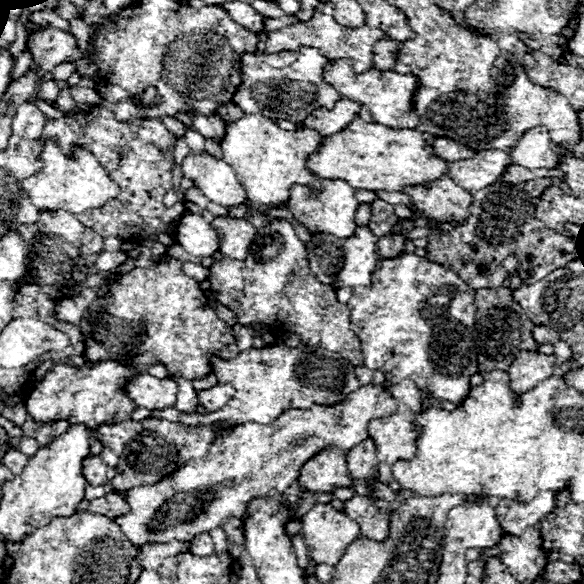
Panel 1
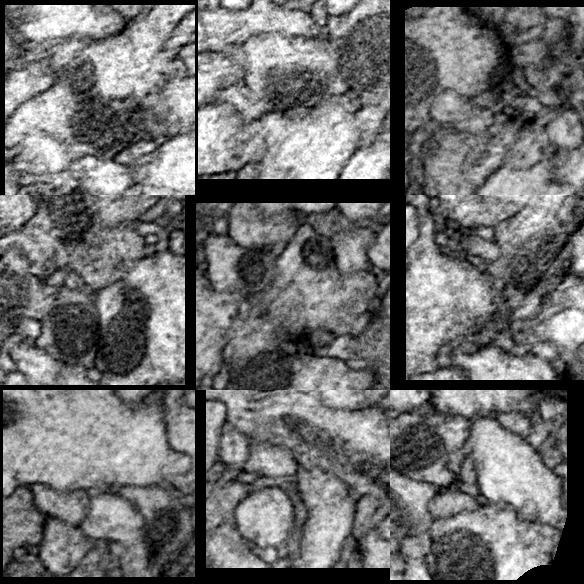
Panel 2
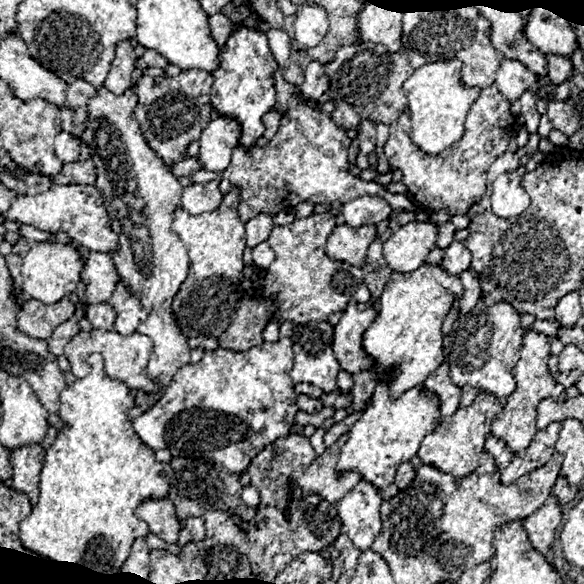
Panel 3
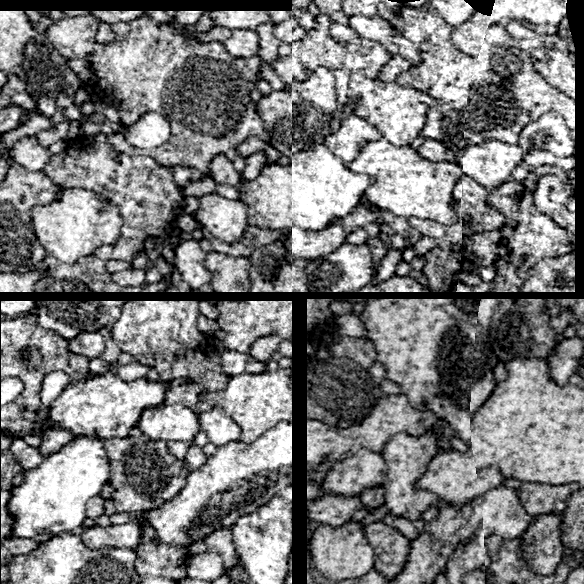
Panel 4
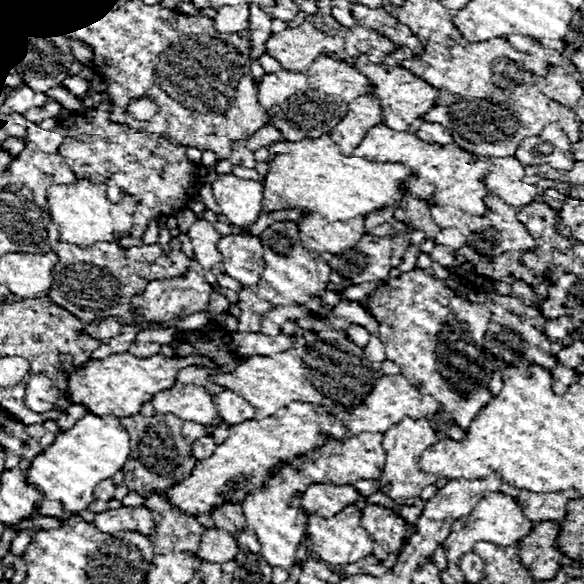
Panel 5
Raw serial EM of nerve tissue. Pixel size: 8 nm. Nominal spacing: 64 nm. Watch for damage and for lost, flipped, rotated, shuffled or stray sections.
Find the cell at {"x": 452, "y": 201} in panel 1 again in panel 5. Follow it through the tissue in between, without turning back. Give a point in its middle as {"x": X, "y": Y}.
{"x": 500, "y": 232}

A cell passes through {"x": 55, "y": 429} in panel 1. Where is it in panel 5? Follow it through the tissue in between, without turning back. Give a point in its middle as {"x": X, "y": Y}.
{"x": 68, "y": 418}

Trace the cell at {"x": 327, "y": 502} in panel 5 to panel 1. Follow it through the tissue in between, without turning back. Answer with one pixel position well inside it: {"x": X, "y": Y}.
{"x": 328, "y": 471}

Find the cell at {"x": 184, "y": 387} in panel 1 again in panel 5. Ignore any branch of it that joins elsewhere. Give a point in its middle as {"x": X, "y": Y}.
{"x": 205, "y": 446}

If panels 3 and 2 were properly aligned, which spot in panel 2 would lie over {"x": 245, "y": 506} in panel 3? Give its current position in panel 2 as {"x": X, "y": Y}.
{"x": 62, "y": 283}

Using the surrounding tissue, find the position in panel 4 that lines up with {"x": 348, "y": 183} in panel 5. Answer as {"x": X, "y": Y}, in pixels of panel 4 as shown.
{"x": 326, "y": 194}

